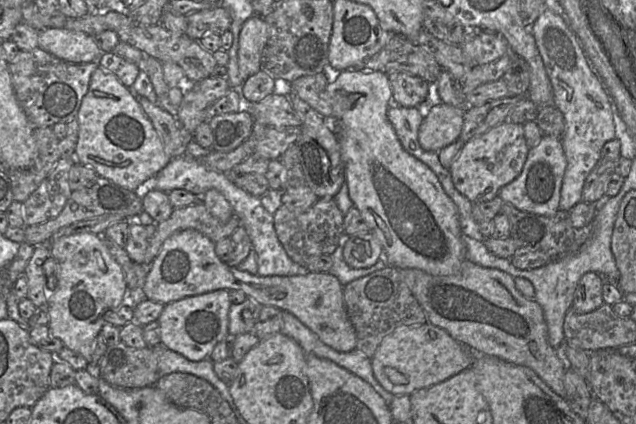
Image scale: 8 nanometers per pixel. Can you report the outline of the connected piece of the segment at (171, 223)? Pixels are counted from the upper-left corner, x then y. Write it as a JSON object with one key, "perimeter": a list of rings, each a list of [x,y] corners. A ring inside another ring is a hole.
{"perimeter":[[[200,201],[191,206],[176,208],[169,218],[157,223],[156,231],[149,239],[144,264],[150,265],[164,241],[176,232],[195,229],[216,243],[225,237],[230,237],[239,225],[240,221],[236,215],[233,215],[227,222],[219,221]]]}

